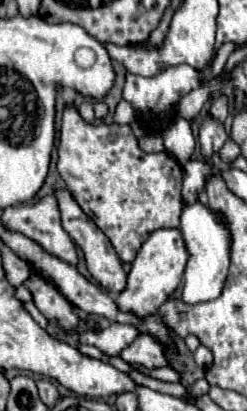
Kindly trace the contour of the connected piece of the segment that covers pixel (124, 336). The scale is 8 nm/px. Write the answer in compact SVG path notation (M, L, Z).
M113 322L109 328L105 328L101 332L81 334L79 342L97 346L101 352L105 352L109 356L119 356L121 350L135 340L135 336L137 336L137 330L133 326L123 326L123 324Z

